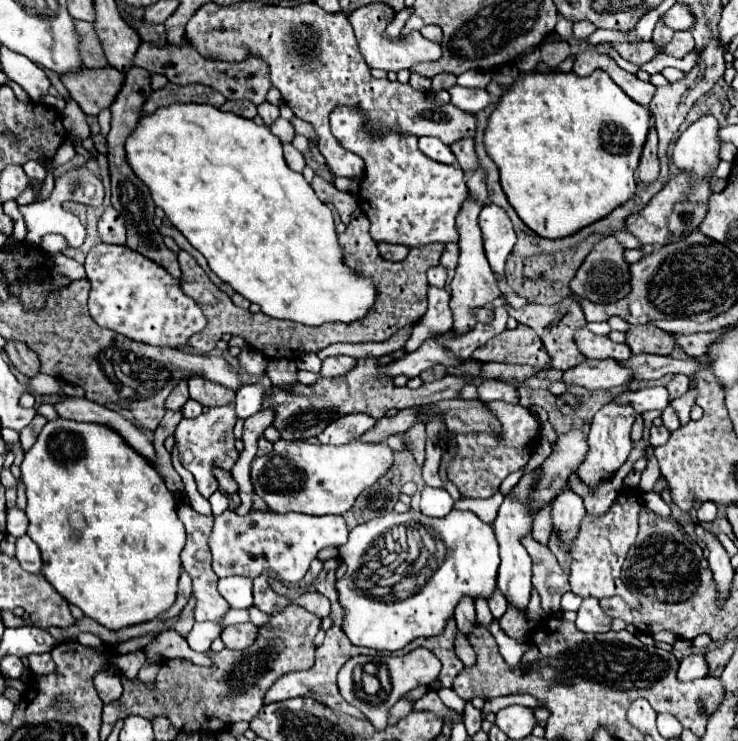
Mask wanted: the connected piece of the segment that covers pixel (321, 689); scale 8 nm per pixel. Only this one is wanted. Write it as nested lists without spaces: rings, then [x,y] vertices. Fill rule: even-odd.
[[[337,558],[327,560],[327,562],[323,564],[323,570],[321,570],[319,578],[317,578],[315,584],[313,584],[315,590],[319,590],[321,594],[325,594],[325,596],[331,600],[331,618],[333,618],[333,626],[331,626],[331,630],[327,630],[325,642],[317,648],[315,666],[313,666],[311,670],[305,670],[305,672],[289,672],[289,674],[281,676],[281,678],[269,688],[269,692],[265,694],[265,704],[269,704],[269,702],[281,702],[281,700],[297,698],[297,696],[301,696],[301,698],[315,698],[319,703],[335,711],[345,712],[345,714],[355,716],[355,718],[359,718],[359,720],[367,720],[367,716],[365,716],[363,712],[359,712],[355,706],[351,706],[351,704],[344,700],[341,694],[339,694],[337,685],[337,675],[339,670],[341,670],[341,666],[343,666],[343,662],[347,662],[347,658],[359,654],[359,650],[367,650],[367,648],[363,648],[363,646],[351,644],[349,638],[347,638],[345,632],[343,632],[343,616],[345,616],[345,610],[343,610],[343,606],[341,606],[341,602],[339,602],[339,592],[337,592],[337,588],[335,588],[335,584],[337,584],[337,578],[335,578],[335,568],[337,568],[337,564],[339,564]]]

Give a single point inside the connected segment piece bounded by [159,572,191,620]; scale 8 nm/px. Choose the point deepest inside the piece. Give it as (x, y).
(184, 594)

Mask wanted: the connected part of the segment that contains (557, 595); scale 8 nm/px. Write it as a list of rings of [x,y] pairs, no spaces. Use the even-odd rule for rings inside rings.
[[[531,534],[523,538],[523,546],[533,560],[533,588],[541,596],[543,612],[559,612],[559,600],[569,590],[567,572],[559,566],[555,554],[545,544],[539,544],[535,538],[531,538]]]

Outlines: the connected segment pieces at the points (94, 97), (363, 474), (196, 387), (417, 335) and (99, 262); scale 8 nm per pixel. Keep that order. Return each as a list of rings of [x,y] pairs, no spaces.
[[[111,66],[83,68],[63,74],[61,82],[85,114],[97,116],[99,110],[109,108],[111,100],[115,100],[115,92],[119,92],[119,84],[123,82],[123,72]]]
[[[277,440],[271,454],[259,456],[251,464],[251,482],[257,496],[261,496],[273,512],[301,512],[301,514],[343,514],[355,498],[383,476],[393,464],[393,450],[387,444],[359,444],[345,446],[309,444],[305,440]]]
[[[199,374],[189,378],[189,396],[193,400],[199,400],[203,406],[219,406],[235,400],[235,392],[231,388],[219,386]]]
[[[429,288],[429,308],[427,314],[413,326],[413,332],[405,344],[407,352],[417,350],[423,340],[427,340],[429,336],[441,336],[447,330],[451,330],[453,326],[452,312],[449,308],[451,302],[451,294],[447,290],[439,290],[439,288]]]
[[[97,244],[85,260],[85,272],[91,282],[89,314],[109,330],[115,330],[133,340],[143,340],[155,346],[179,348],[189,336],[205,328],[205,316],[197,304],[183,294],[179,280],[171,278],[161,266],[119,244]]]

